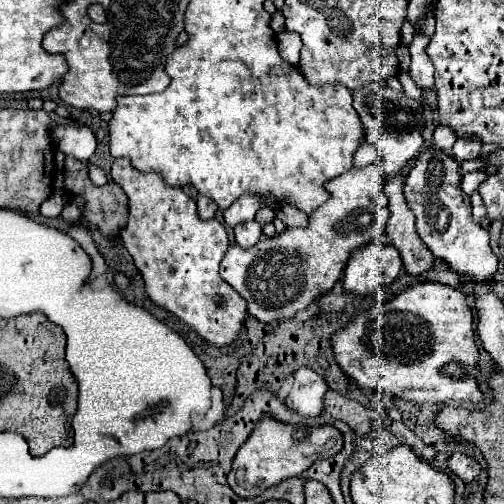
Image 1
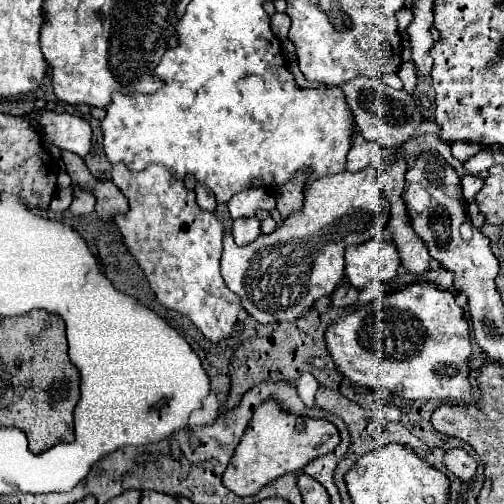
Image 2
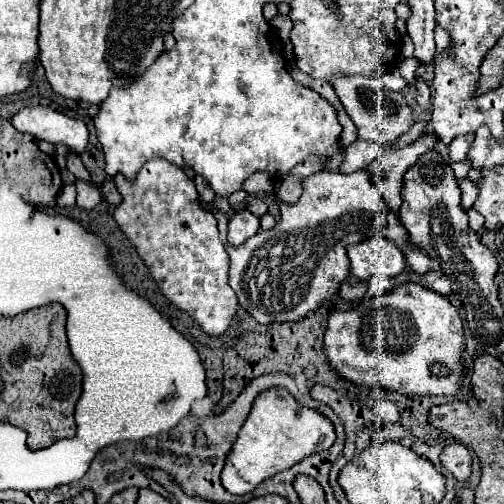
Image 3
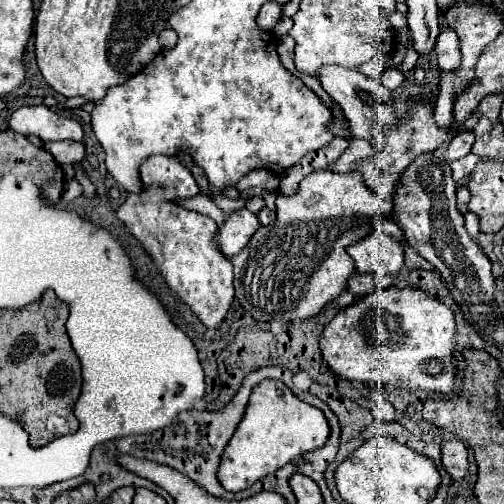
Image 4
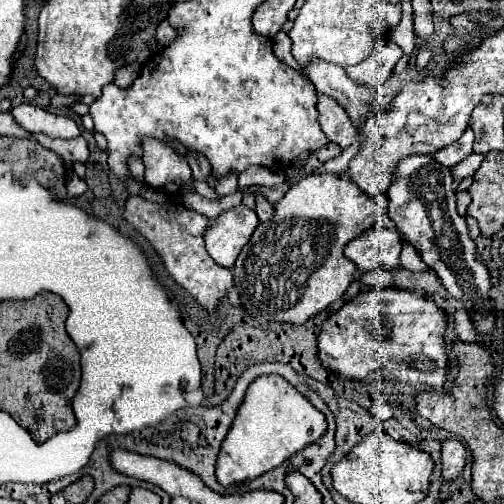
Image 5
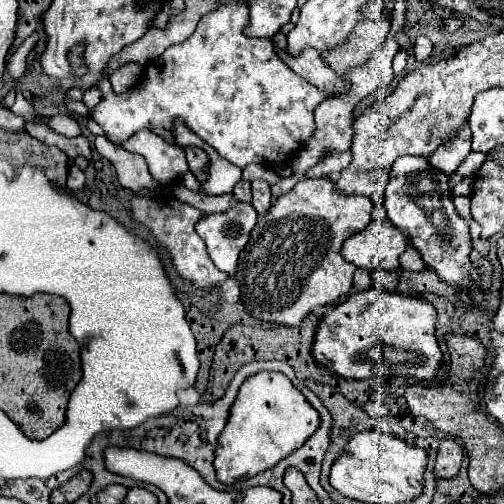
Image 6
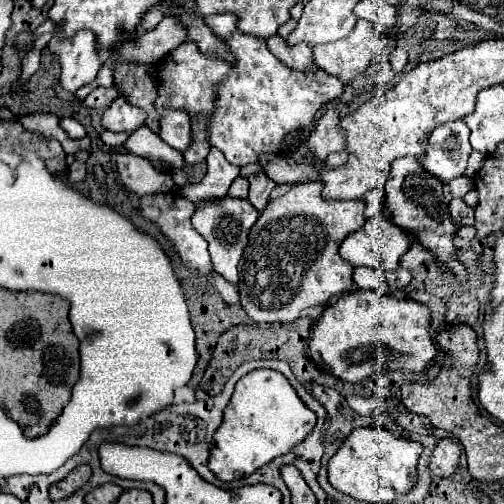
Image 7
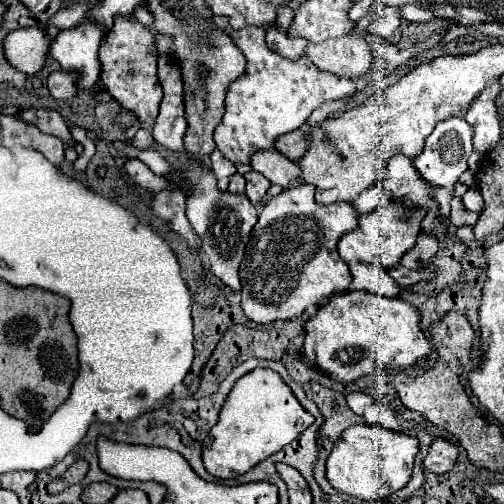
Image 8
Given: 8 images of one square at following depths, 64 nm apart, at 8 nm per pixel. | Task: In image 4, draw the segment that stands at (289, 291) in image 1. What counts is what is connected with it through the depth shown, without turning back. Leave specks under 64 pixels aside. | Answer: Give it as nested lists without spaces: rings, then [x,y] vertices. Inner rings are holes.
[[[320,170],[306,176],[296,194],[276,198],[274,226],[260,226],[250,242],[232,258],[234,266],[234,290],[242,308],[252,314],[254,320],[306,320],[316,316],[330,300],[342,294],[348,278],[354,274],[354,260],[346,254],[346,246],[362,240],[382,226],[382,220],[392,212],[392,202],[376,196],[364,182],[360,172],[338,174],[332,170]]]

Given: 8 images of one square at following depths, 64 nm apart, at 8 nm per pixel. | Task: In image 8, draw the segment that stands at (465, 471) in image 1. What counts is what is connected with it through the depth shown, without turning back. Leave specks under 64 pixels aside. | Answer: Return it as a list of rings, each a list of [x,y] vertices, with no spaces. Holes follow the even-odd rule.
[[[436,438],[430,444],[430,450],[424,458],[424,468],[430,472],[436,472],[436,474],[444,474],[444,472],[452,470],[456,458],[458,458],[458,448],[444,438]]]

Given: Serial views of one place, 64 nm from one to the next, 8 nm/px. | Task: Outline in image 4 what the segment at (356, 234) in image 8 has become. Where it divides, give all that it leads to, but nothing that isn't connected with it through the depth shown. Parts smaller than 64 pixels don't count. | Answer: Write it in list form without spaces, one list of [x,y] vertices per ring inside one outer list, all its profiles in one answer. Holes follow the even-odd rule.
[[[374,230],[374,234],[348,246],[346,252],[356,262],[356,270],[360,274],[376,272],[380,276],[386,276],[400,272],[404,266],[402,244],[382,230]]]

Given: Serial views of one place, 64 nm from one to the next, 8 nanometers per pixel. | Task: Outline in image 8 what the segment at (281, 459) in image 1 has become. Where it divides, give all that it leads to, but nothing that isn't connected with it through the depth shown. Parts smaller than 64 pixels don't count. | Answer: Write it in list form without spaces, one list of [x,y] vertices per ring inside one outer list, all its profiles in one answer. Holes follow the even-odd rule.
[[[254,368],[234,384],[220,410],[218,424],[210,428],[208,448],[206,442],[202,444],[204,468],[216,478],[236,478],[238,474],[254,468],[264,458],[282,450],[312,422],[314,418],[300,406],[296,396],[292,396],[292,390],[276,372]]]

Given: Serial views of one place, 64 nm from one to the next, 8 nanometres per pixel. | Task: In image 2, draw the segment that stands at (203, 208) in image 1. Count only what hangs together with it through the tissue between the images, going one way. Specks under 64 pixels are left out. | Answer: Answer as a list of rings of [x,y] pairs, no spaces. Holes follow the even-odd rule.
[[[196,184],[196,196],[198,196],[198,204],[210,212],[214,212],[216,208],[216,200],[212,196],[212,192],[208,192],[208,188],[204,188],[202,184]]]

